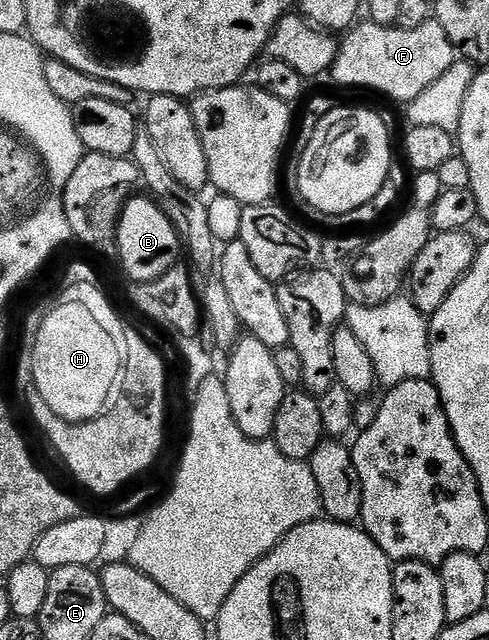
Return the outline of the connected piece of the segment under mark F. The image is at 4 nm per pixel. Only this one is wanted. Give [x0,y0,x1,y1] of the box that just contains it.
[330,19,458,103]

